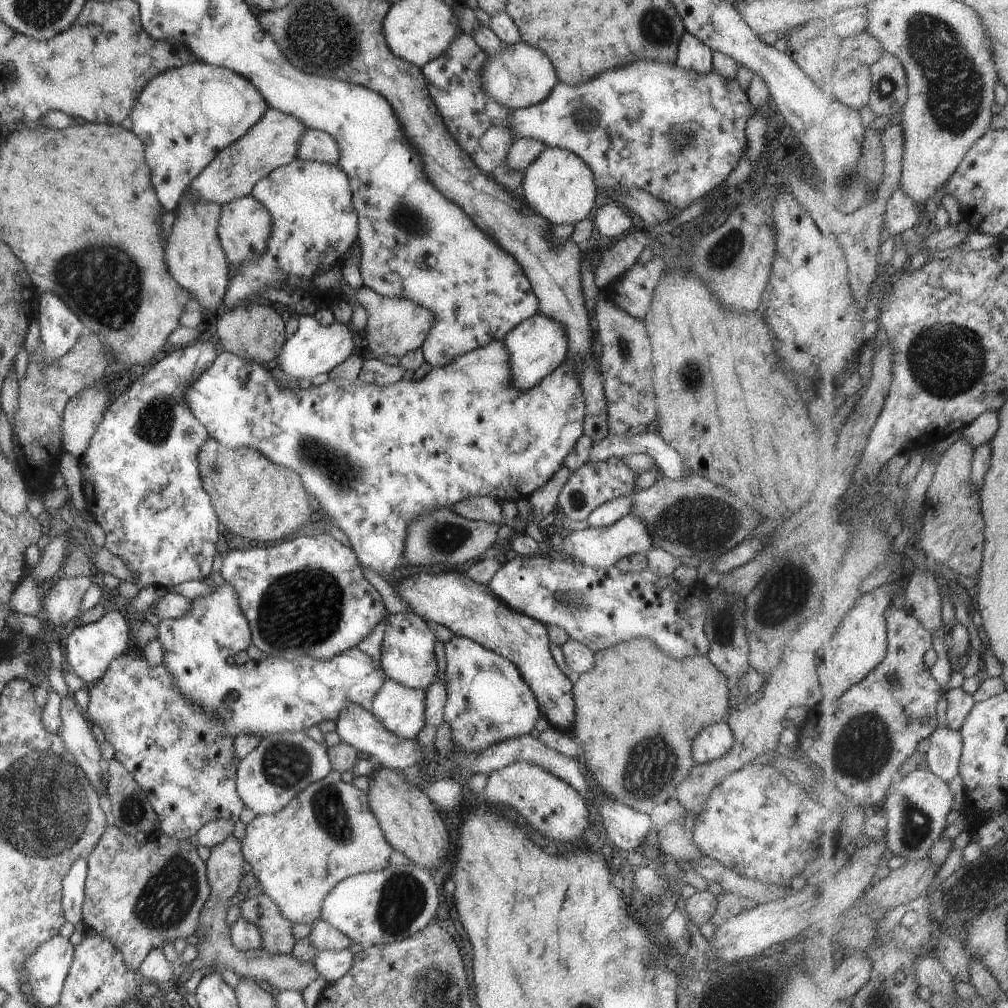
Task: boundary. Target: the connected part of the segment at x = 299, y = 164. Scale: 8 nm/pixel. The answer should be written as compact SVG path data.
M297 158L293 159L291 162L288 162L286 165L278 166L276 169L273 169L269 174L266 174L261 180L257 182L256 190L251 192L250 195L260 202L269 213L269 216L272 218L272 228L270 230L269 236L267 237L265 243L265 250L260 254L259 257L253 259L252 261L247 261L246 263L240 263L237 268L237 273L231 278L226 286L226 291L222 296L223 302L227 308L233 308L239 300L247 298L250 294L258 295L260 300L259 290L264 286L271 286L274 289L283 288L286 286L286 278L291 275L292 277L306 278L311 279L312 276L319 274L321 271L328 269L330 266L341 265L343 264L342 254L348 249L348 246L355 242L357 238L357 215L354 212L352 207L352 198L348 183L347 175L339 168L339 165L330 165L327 163L320 163L317 161L302 161Z

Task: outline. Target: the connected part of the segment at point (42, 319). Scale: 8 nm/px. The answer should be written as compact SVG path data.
M41 293L37 301L37 324L44 350L42 365L68 351L83 324L79 317L54 293Z

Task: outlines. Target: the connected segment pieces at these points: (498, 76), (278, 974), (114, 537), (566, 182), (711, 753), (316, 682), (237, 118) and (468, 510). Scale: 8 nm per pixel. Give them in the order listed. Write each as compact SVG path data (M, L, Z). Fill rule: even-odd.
M519 41L514 45L505 45L494 55L487 55L480 70L482 89L503 106L515 109L541 103L558 82L553 65L547 55Z
M229 835L223 842L210 848L209 856L205 860L206 877L210 888L208 897L198 914L197 928L194 934L197 936L196 956L187 968L190 971L205 970L206 967L213 967L219 971L233 971L240 977L259 982L265 980L271 987L279 991L301 992L308 984L311 984L318 974L311 961L299 962L292 955L278 955L268 953L260 949L241 952L233 946L230 939L230 928L225 923L225 912L231 906L230 898L238 892L240 878L243 871L244 858L240 849L240 842L232 835Z
M205 335L200 337L195 344L185 345L171 351L161 358L156 364L141 369L133 374L132 382L127 389L111 400L108 409L104 412L99 426L95 429L88 446L78 458L78 469L81 474L81 492L86 504L86 512L91 520L97 523L105 534L105 547L111 554L120 558L125 566L134 574L134 584L140 589L142 586L159 586L165 589L166 586L175 585L187 580L208 581L211 571L211 561L218 551L221 551L221 537L217 531L219 526L218 518L210 504L210 496L203 490L202 480L198 469L197 451L205 439L208 438L206 428L191 414L184 399L184 392L206 368L211 366L213 359L217 356L219 347L214 336Z
M545 147L523 170L522 191L525 204L551 225L574 225L593 208L599 192L591 169L576 154L568 150Z
M723 721L703 727L692 740L690 748L694 764L708 763L723 756L733 742L729 725Z
M225 582L219 586L213 585L213 588L212 594L193 599L190 608L182 617L161 619L156 625L156 637L162 650L162 663L172 674L180 693L198 708L211 711L221 718L226 735L234 738L239 733L253 733L261 738L274 732L304 731L310 726L317 726L323 720L335 722L340 710L350 703L370 710L373 697L388 678L377 659L355 647L345 649L325 660L301 655L289 660L265 657L257 661L249 659L239 666L227 664L227 656L246 650L252 644L251 633L247 619L238 605L234 588Z
M201 61L164 70L147 81L130 110L131 132L139 138L145 150L151 184L164 211L174 210L188 184L215 158L215 155L234 140L241 138L267 110L268 104L249 80L228 68Z
M469 495L456 502L452 511L470 521L483 521L501 526L499 499L487 495Z

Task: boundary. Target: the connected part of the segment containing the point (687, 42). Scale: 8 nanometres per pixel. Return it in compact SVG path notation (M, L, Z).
M685 31L678 42L675 64L685 70L706 73L712 70L712 50Z

